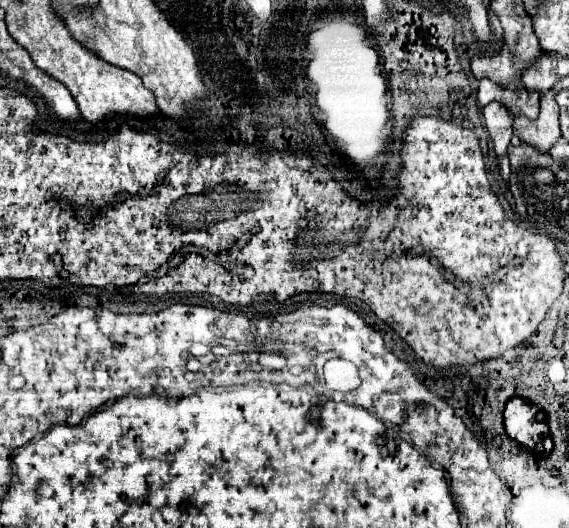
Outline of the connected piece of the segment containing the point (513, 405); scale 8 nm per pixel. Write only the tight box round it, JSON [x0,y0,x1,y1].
[504,398,550,450]

